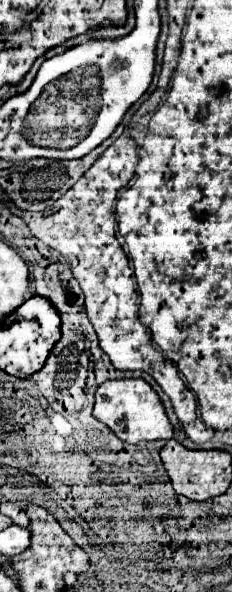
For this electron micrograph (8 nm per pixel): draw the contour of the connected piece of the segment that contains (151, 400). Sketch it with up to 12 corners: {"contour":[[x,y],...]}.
{"contour":[[141,378],[107,380],[93,416],[129,444],[169,440],[173,426]]}

